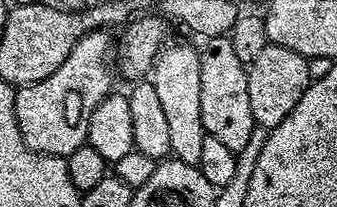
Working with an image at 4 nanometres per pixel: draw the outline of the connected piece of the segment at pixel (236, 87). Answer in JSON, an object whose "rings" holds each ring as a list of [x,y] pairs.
{"rings":[[[228,36],[207,38],[199,49],[199,115],[203,115],[203,127],[208,136],[227,143],[234,151],[247,147],[251,139],[251,131],[255,128],[251,115],[251,98],[247,95],[248,68],[235,55],[235,47],[231,47]]]}

